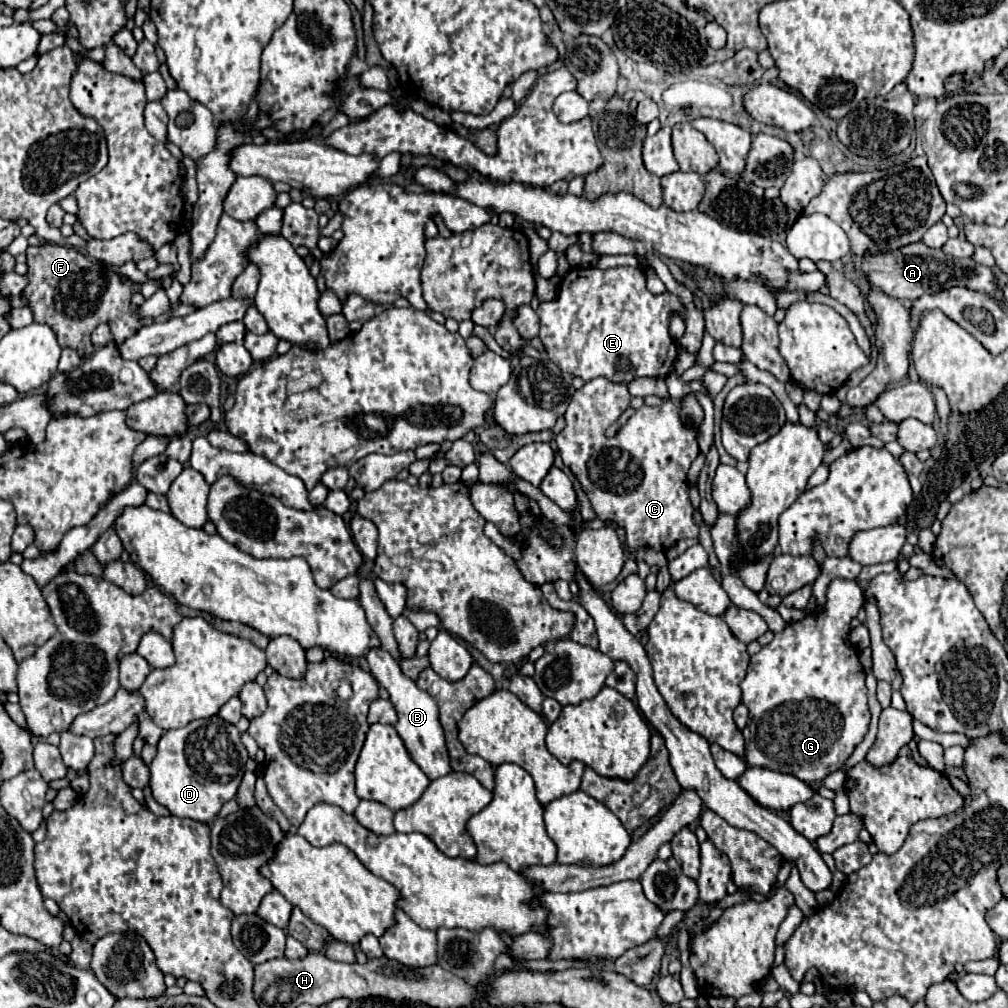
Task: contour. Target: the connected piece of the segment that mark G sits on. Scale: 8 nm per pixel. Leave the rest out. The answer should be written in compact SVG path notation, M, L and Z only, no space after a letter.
M833 579L827 587L823 609L807 615L803 621L789 623L781 633L775 633L769 645L761 647L761 651L751 657L747 677L741 683L741 701L749 709L749 723L743 729L745 761L749 767L789 773L811 783L839 771L863 741L869 731L871 713L867 707L865 671L859 661L859 651L849 643L851 619L857 617L863 603L865 595L855 579Z

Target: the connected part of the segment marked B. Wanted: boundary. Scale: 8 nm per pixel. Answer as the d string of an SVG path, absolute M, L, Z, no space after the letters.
M371 649L365 659L369 663L371 675L377 679L379 685L383 685L389 691L389 699L391 699L395 711L397 711L395 729L397 729L399 737L403 739L403 743L405 743L411 759L421 767L421 771L429 779L437 779L437 777L443 777L443 775L451 773L443 727L439 725L439 707L437 707L435 699L427 691L419 689L413 679L405 677L403 671L401 671L401 667L399 667L399 661L393 659L387 651Z

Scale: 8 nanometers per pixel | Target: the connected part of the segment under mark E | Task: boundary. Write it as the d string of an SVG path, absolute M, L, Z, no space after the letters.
M613 267L613 269L571 269L553 301L541 303L537 315L541 319L539 339L543 341L549 359L571 375L579 375L585 381L595 377L607 377L617 383L631 383L639 377L667 377L673 371L677 359L677 345L669 337L669 319L673 313L683 315L683 303L677 295L665 291L653 295L647 291L645 273L637 267Z

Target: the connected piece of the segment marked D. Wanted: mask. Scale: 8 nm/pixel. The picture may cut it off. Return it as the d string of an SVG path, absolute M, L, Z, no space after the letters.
M217 715L191 721L181 729L171 729L161 737L157 755L149 765L149 787L153 799L159 805L167 807L169 813L175 817L189 817L193 821L211 823L219 815L223 803L235 797L245 773L245 759L247 749L239 739L237 727L225 723Z

